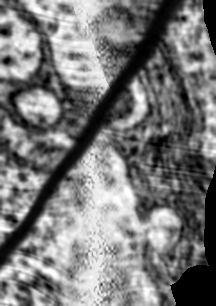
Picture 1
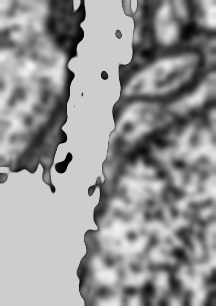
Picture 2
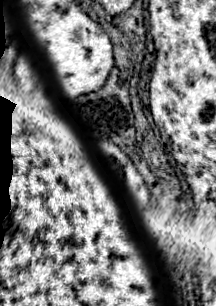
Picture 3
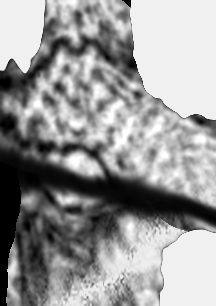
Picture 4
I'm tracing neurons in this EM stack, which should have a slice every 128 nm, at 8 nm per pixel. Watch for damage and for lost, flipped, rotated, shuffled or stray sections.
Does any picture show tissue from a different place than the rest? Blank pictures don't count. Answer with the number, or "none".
4

